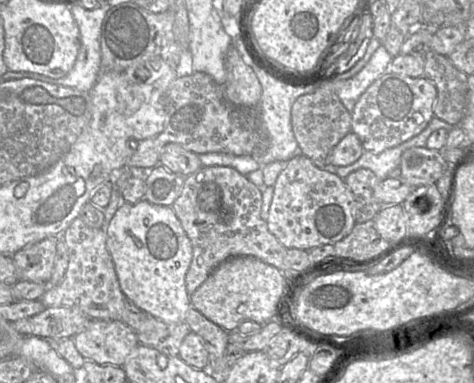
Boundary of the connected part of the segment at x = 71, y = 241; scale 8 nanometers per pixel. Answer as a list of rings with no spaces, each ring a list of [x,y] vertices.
[[[80,217],[76,218],[61,236],[68,250],[68,267],[63,281],[53,288],[47,288],[40,298],[42,304],[47,307],[76,308],[92,320],[119,320],[122,321],[127,299],[123,295],[114,263],[106,247],[106,232],[100,229],[88,227]]]

